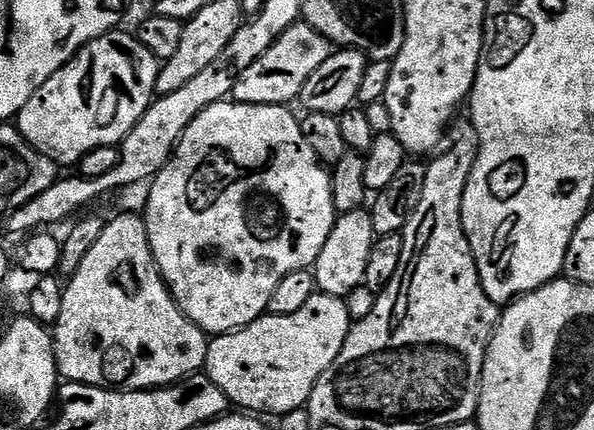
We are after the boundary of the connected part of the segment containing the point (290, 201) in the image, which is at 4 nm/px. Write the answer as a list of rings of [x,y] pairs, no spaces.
[[[221,102],[202,110],[202,114],[198,114],[198,118],[194,118],[194,122],[190,122],[190,126],[182,134],[180,143],[176,145],[175,153],[169,158],[167,166],[151,181],[148,209],[143,209],[142,215],[148,226],[148,245],[152,248],[156,268],[171,290],[176,305],[206,334],[236,332],[265,315],[278,282],[282,282],[282,278],[286,278],[286,274],[291,272],[311,269],[316,263],[318,254],[322,254],[322,246],[326,246],[326,238],[330,238],[330,230],[336,224],[338,214],[334,210],[332,177],[329,169],[320,163],[314,150],[310,150],[310,142],[306,142],[300,129],[300,120],[291,112],[292,110],[283,104],[235,102]]]

